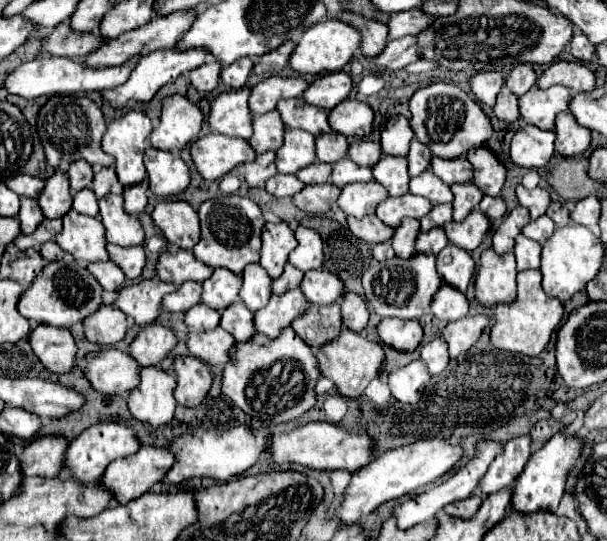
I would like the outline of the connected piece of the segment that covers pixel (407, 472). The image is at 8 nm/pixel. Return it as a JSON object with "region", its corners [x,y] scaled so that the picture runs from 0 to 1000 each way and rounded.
{"region":[[[722,808],[643,830],[633,841],[626,841],[623,848],[610,852],[610,860],[603,860],[580,882],[573,911],[563,926],[563,933],[554,941],[554,948],[560,952],[567,970],[583,970],[590,959],[606,956],[626,930],[656,922],[662,915],[682,911],[682,908],[715,893],[718,885],[735,878],[761,845],[764,845],[764,830],[758,819],[741,819],[741,815],[722,811]]]}

